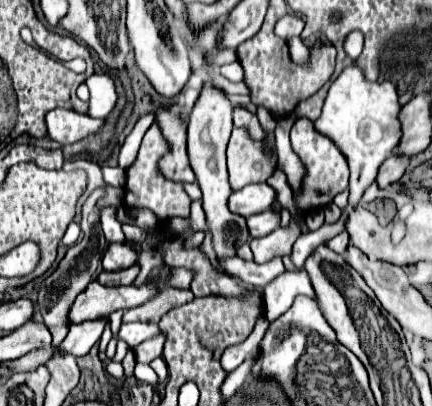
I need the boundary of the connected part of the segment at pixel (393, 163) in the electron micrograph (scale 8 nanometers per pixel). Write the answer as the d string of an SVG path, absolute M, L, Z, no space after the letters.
M391 156L389 160L385 160L377 174L377 186L387 188L393 182L397 182L405 172L405 162L409 162L409 158L405 156Z

